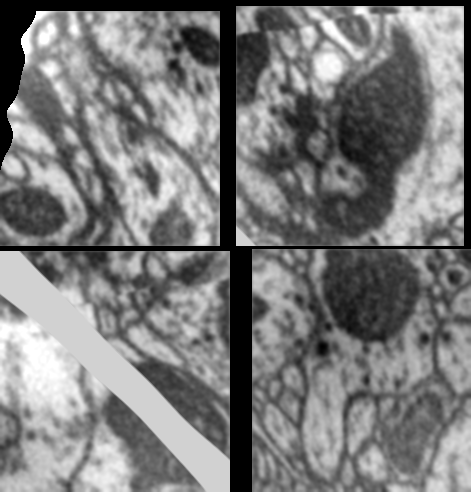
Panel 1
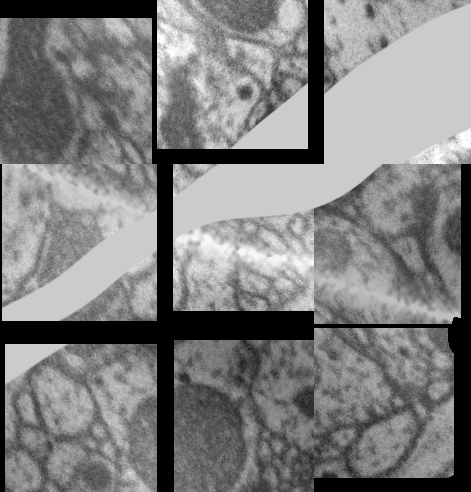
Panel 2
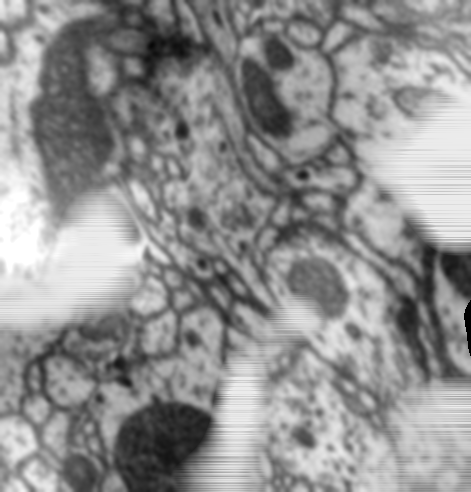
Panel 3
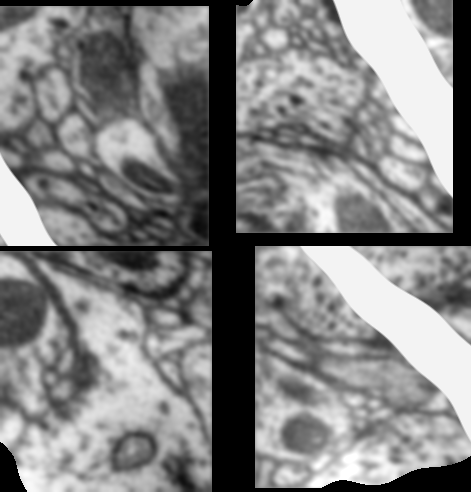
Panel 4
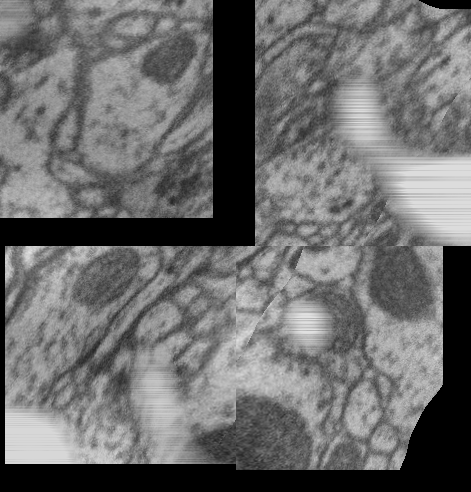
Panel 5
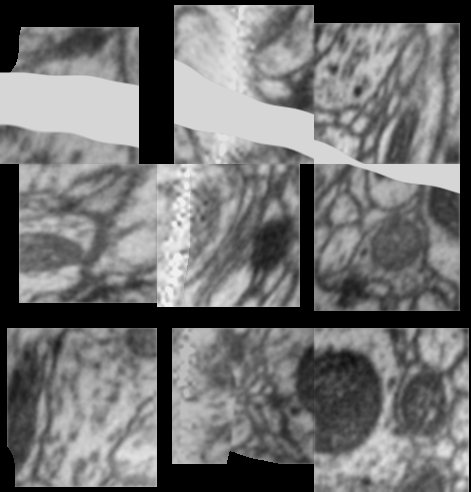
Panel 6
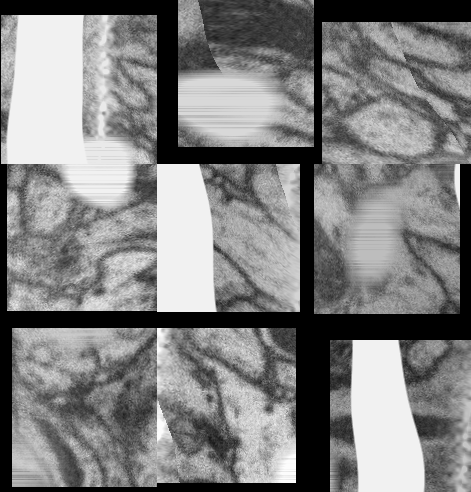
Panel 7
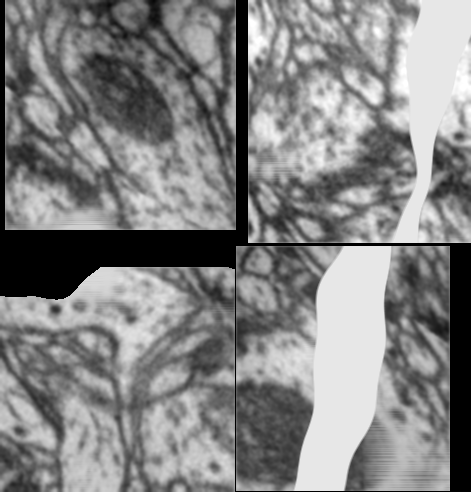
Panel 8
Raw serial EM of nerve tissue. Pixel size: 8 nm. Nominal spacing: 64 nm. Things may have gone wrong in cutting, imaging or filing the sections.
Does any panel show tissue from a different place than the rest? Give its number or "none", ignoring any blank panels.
7

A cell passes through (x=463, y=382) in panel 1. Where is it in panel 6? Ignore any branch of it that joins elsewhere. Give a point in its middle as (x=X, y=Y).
(x=441, y=341)

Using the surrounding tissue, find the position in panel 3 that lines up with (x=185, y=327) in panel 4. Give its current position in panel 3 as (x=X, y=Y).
(x=296, y=186)

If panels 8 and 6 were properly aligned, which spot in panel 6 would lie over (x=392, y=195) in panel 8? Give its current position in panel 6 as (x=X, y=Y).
(x=323, y=121)

